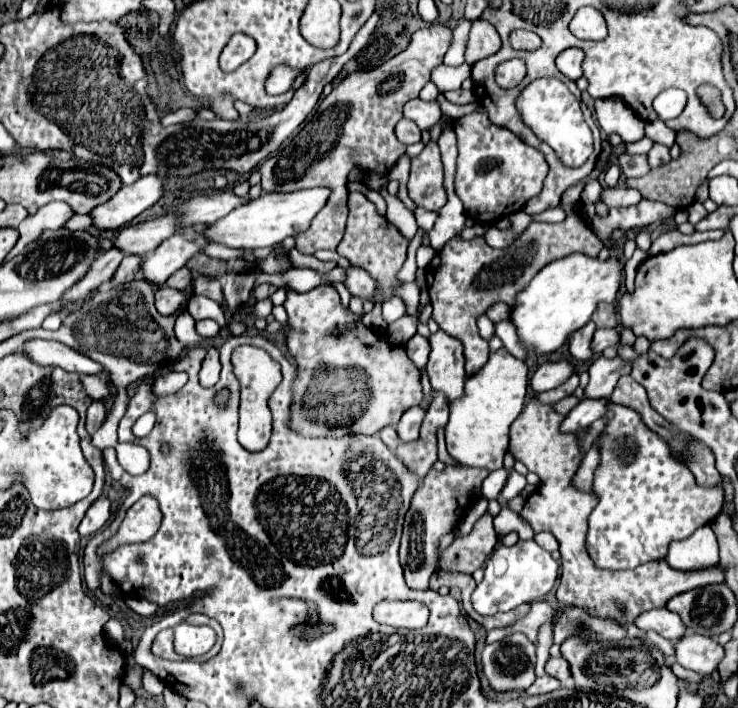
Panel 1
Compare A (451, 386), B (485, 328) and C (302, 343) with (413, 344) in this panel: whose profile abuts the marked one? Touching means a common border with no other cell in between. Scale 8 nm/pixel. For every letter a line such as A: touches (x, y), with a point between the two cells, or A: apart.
A: touches (429, 352)
B: apart
C: touches (410, 358)

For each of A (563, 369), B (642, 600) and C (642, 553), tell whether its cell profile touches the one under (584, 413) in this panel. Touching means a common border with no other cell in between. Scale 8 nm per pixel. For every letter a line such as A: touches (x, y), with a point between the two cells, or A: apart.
A: apart
B: touches (567, 433)
C: touches (606, 408)

